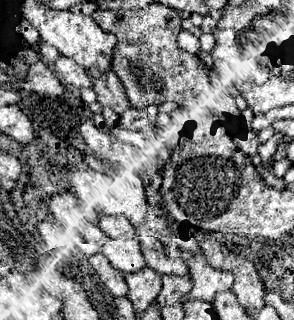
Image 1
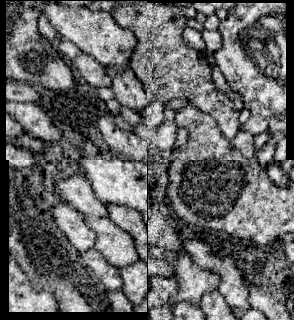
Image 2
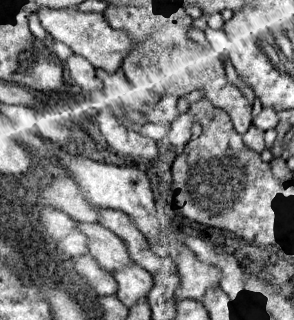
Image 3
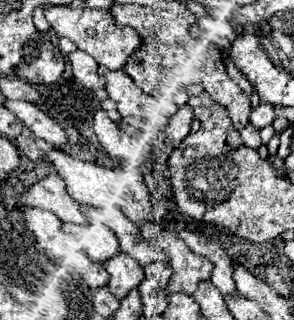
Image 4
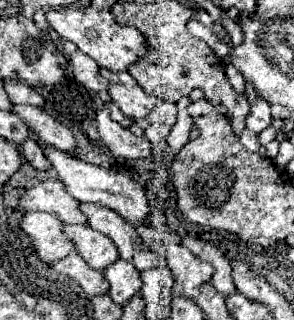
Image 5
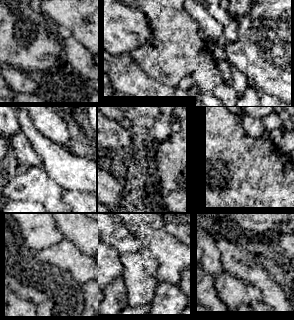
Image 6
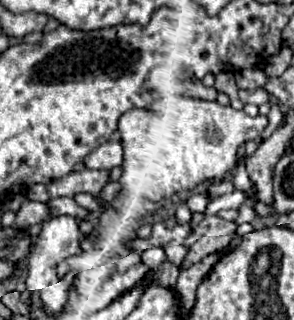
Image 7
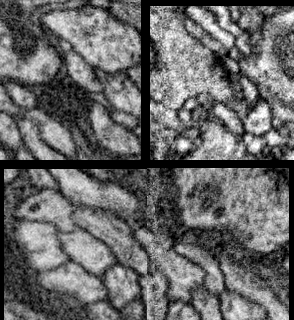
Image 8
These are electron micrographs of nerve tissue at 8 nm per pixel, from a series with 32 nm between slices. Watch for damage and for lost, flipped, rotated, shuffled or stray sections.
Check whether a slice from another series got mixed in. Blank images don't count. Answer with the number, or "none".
7

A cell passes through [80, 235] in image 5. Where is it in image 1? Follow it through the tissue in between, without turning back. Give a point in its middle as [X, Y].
[123, 252]

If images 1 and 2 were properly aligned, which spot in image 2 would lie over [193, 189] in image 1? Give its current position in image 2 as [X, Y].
[199, 189]

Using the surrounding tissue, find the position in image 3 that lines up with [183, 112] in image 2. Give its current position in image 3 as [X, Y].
[195, 107]

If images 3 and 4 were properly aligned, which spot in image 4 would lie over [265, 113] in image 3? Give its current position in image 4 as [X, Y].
[263, 110]

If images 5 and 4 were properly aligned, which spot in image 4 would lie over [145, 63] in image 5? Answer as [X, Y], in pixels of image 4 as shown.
[144, 63]

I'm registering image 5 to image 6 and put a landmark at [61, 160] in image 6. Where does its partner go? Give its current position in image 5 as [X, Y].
[72, 171]

